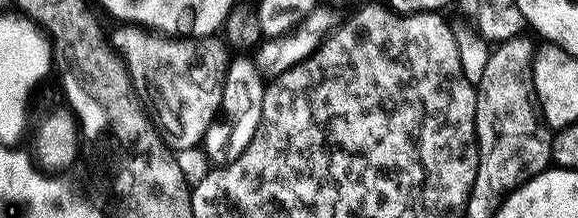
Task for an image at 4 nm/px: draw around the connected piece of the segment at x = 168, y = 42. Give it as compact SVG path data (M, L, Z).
M135 25L120 27L123 28L115 35L114 46L121 52L130 74L148 79L152 89L159 94L167 110L163 123L169 130L175 131L171 137L169 135L170 146L179 153L198 148L215 114L218 116L221 111L222 89L229 62L227 43L219 37L172 37L167 33L152 33Z

